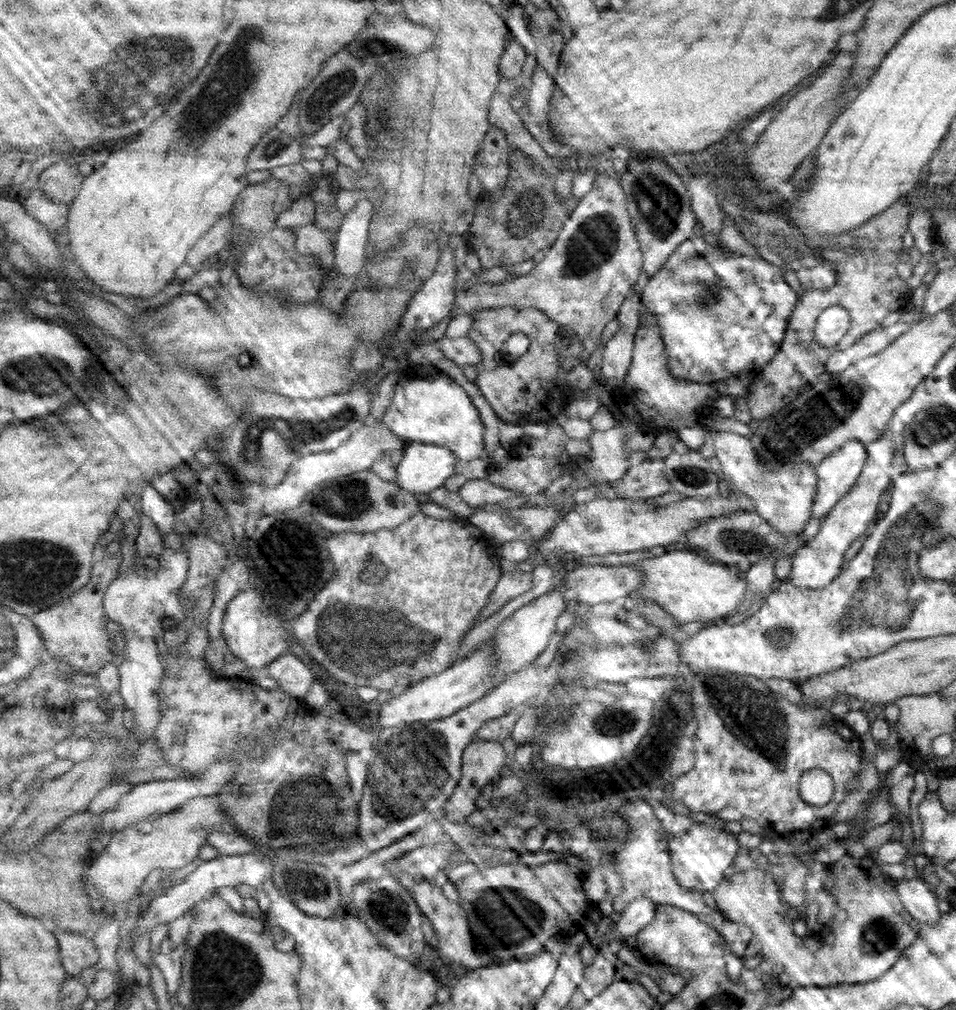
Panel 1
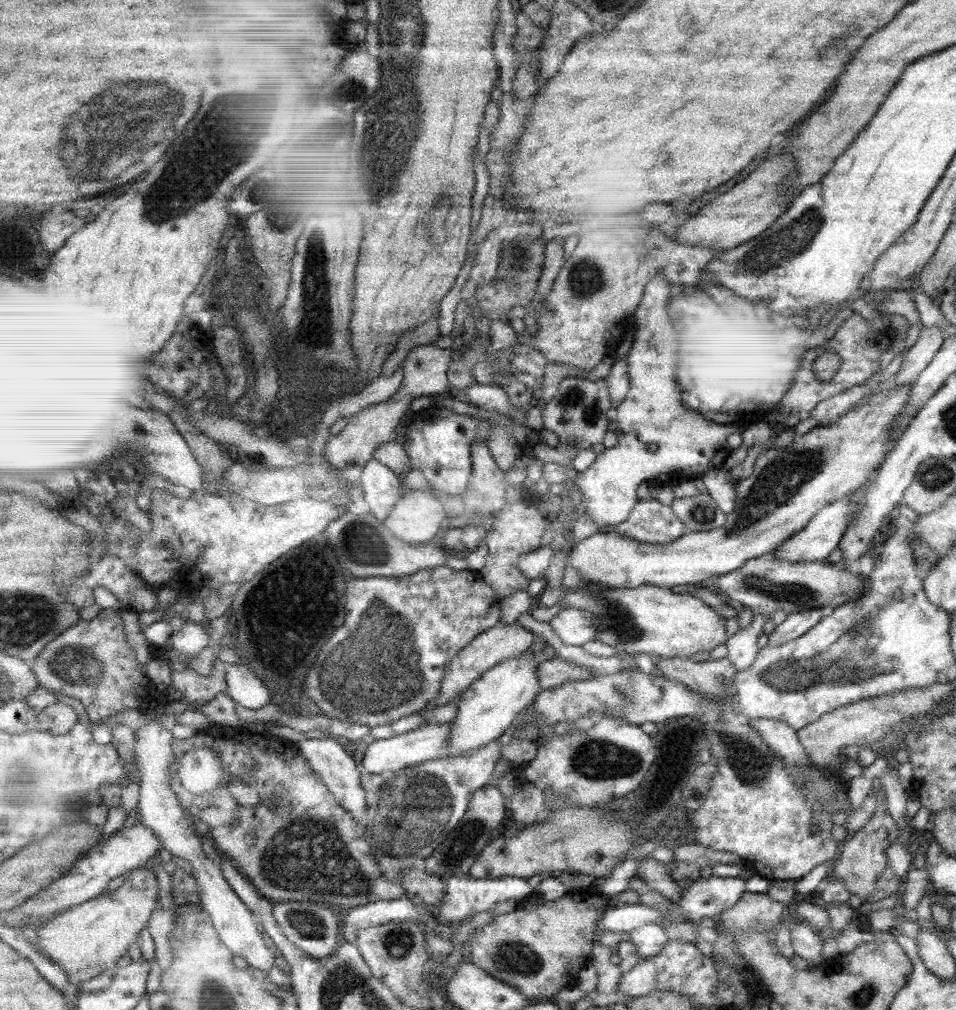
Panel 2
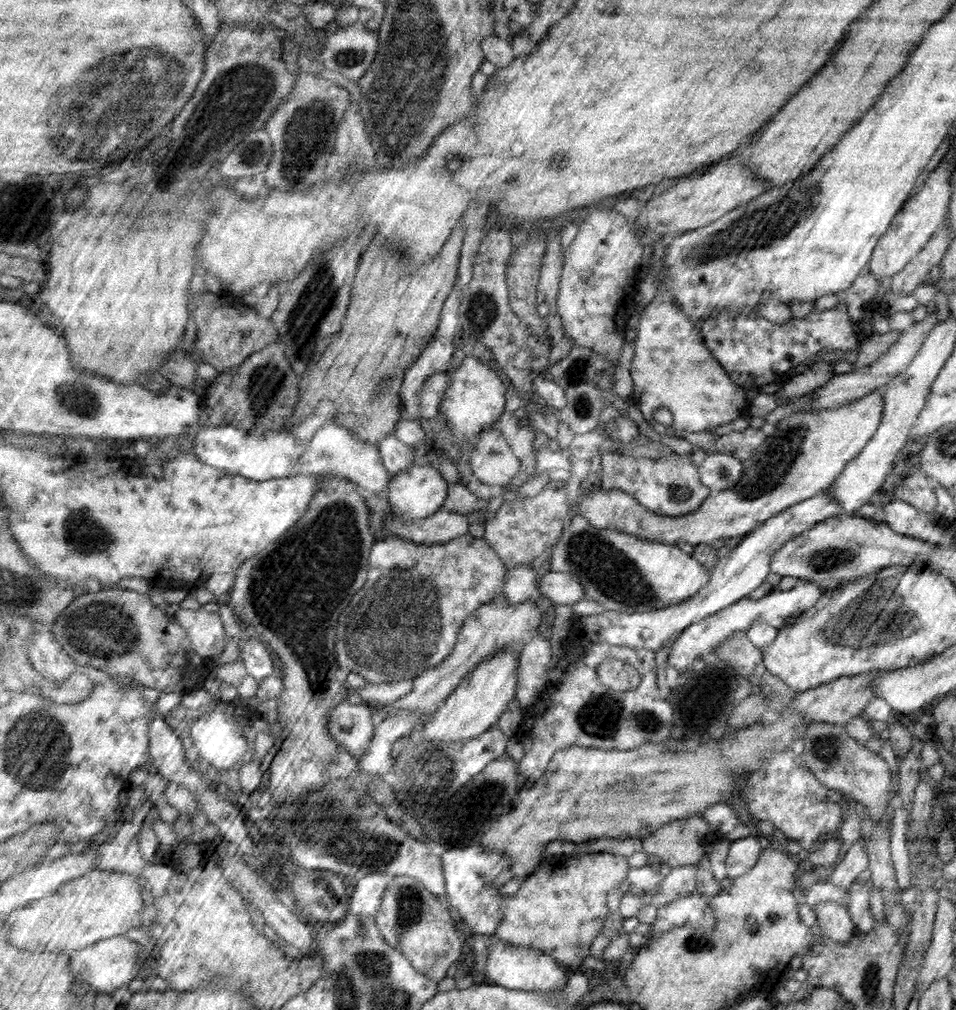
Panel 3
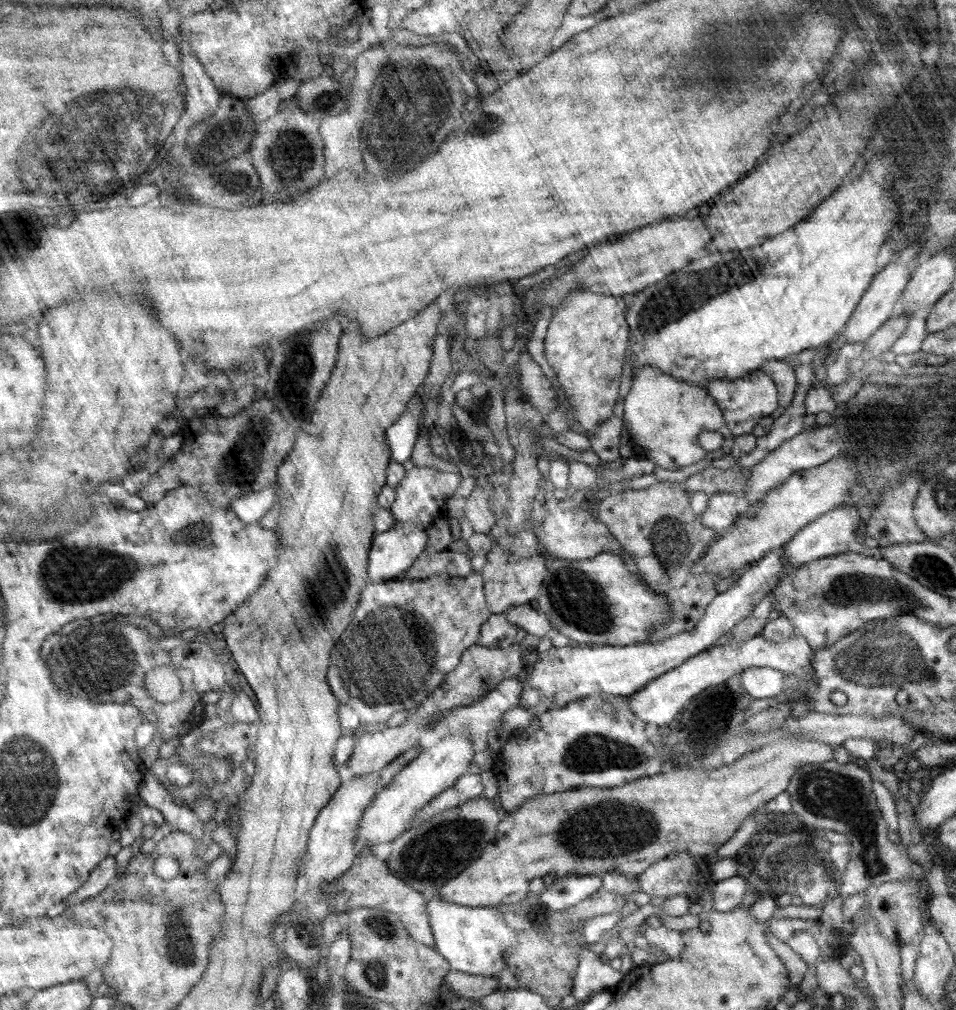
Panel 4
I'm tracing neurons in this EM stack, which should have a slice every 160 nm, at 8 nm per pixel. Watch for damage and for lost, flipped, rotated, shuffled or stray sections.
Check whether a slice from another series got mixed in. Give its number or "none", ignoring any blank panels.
none

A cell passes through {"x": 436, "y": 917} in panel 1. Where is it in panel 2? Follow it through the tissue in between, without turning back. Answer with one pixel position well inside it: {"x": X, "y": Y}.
{"x": 484, "y": 998}

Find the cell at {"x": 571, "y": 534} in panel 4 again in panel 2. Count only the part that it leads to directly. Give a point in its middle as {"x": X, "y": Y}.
{"x": 790, "y": 485}

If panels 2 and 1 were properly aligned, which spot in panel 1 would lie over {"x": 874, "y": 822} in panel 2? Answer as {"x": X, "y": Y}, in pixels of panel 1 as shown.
{"x": 874, "y": 784}

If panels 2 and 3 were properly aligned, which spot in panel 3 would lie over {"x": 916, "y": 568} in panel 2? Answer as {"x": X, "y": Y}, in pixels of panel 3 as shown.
{"x": 928, "y": 527}

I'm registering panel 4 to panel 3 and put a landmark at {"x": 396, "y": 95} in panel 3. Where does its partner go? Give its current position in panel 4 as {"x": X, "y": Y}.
{"x": 387, "y": 131}

